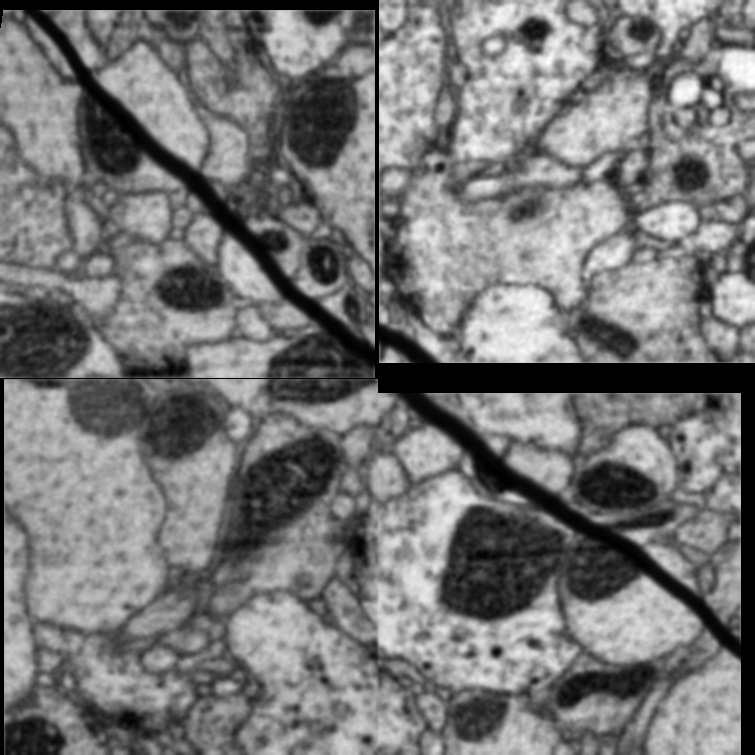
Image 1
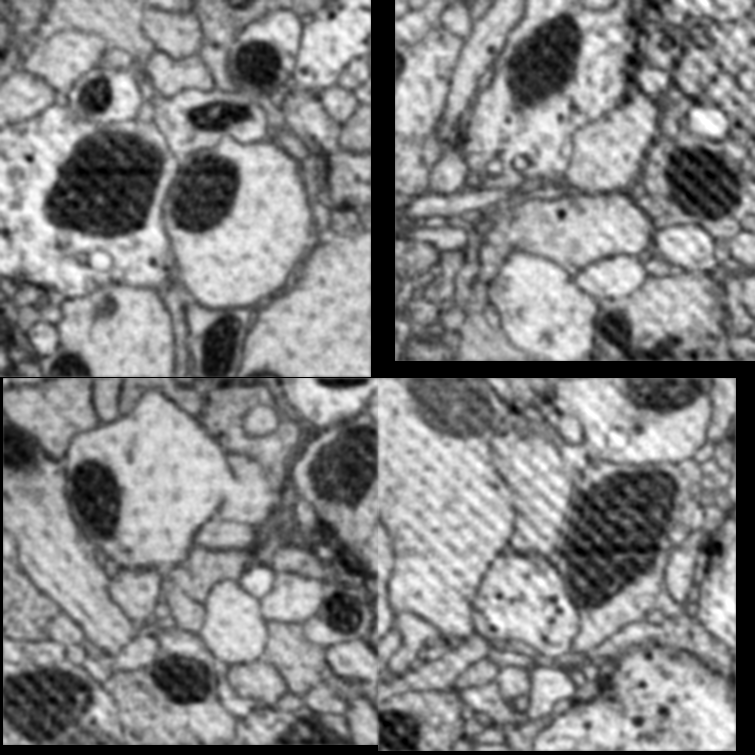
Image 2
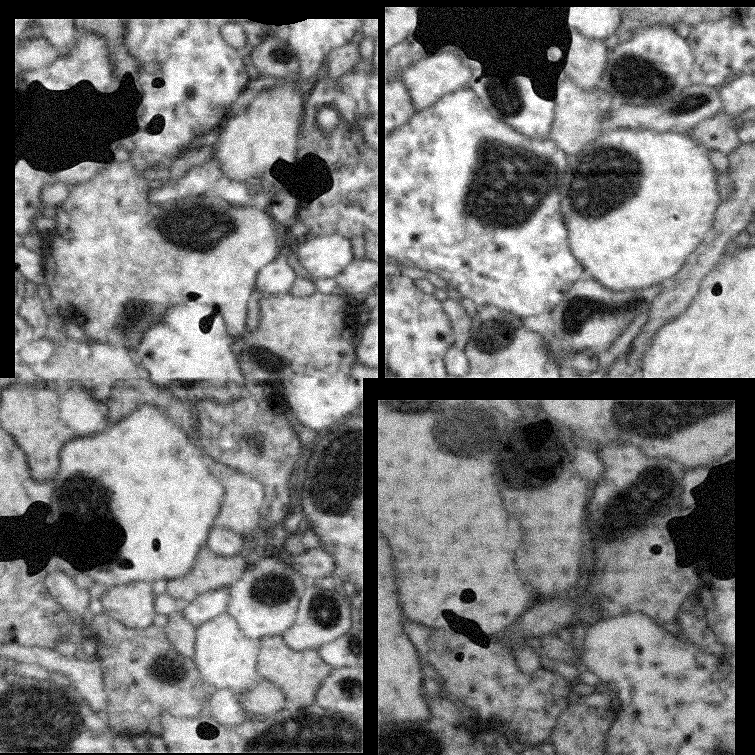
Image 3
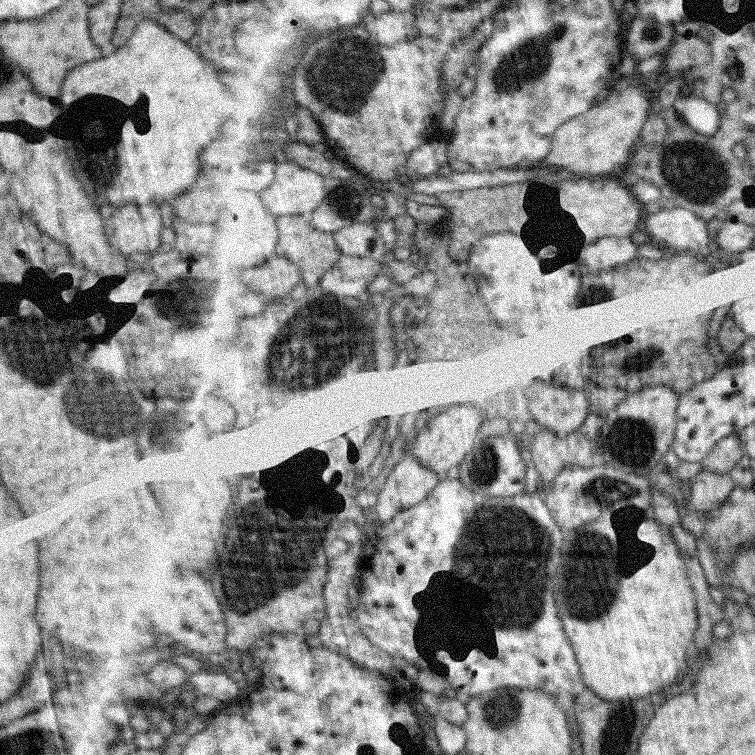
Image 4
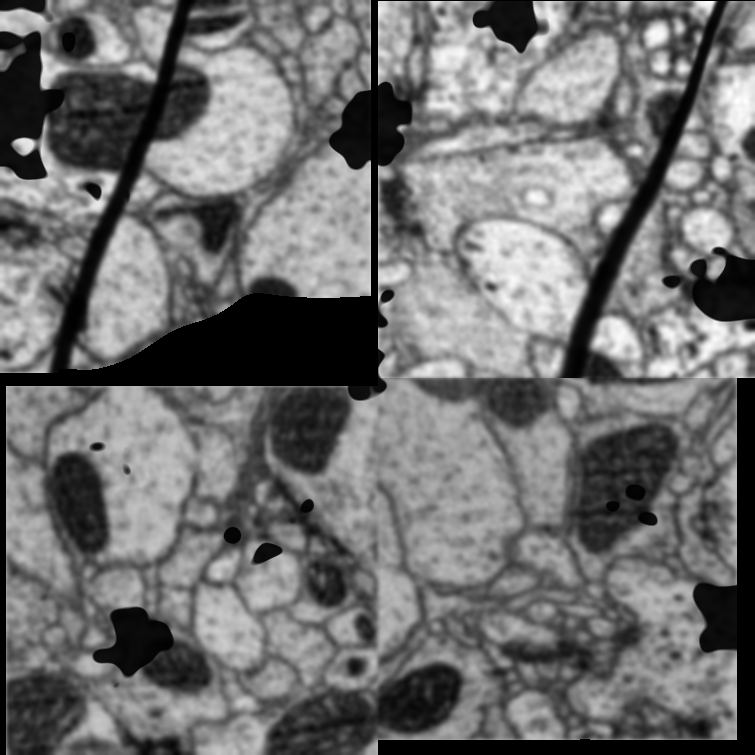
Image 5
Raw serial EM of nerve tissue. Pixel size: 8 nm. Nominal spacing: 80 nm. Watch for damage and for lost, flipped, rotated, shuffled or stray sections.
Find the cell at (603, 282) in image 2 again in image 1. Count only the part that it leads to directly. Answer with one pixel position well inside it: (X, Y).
(614, 252)

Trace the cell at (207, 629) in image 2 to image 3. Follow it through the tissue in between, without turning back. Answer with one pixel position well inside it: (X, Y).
(226, 659)

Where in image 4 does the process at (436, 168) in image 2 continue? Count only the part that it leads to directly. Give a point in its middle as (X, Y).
(424, 162)

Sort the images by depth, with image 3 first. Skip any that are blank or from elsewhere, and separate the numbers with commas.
3, 1, 5, 4, 2

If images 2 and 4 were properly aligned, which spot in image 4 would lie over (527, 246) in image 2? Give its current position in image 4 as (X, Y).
(503, 224)

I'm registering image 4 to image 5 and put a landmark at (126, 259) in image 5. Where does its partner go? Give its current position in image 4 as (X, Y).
(537, 752)

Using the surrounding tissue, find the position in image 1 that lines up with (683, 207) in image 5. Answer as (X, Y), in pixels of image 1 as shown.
(714, 270)

